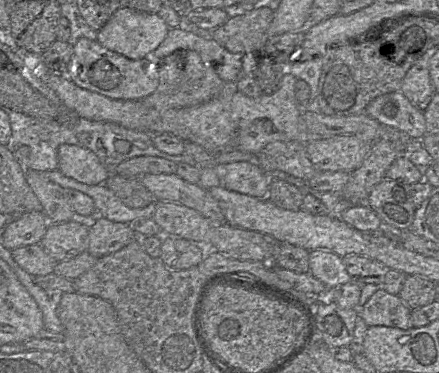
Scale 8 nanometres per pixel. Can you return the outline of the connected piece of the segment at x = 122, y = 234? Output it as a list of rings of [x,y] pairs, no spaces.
[[[100,217],[89,228],[87,251],[96,258],[112,254],[140,237],[128,223]]]

